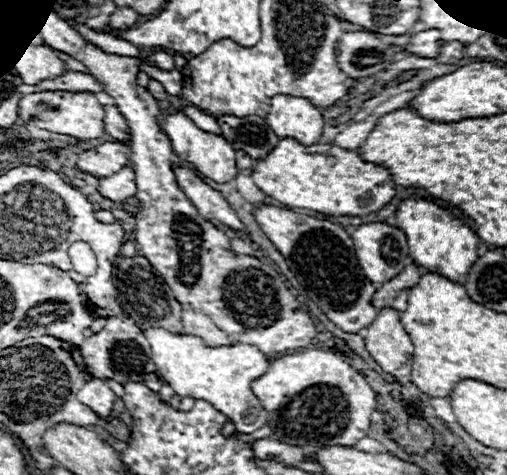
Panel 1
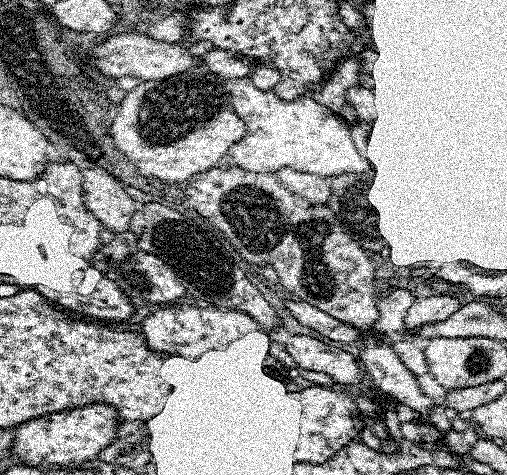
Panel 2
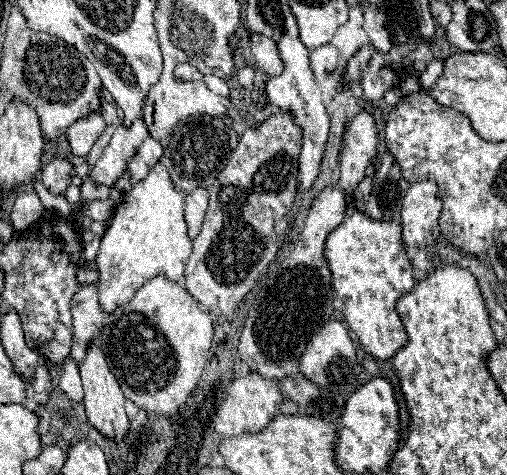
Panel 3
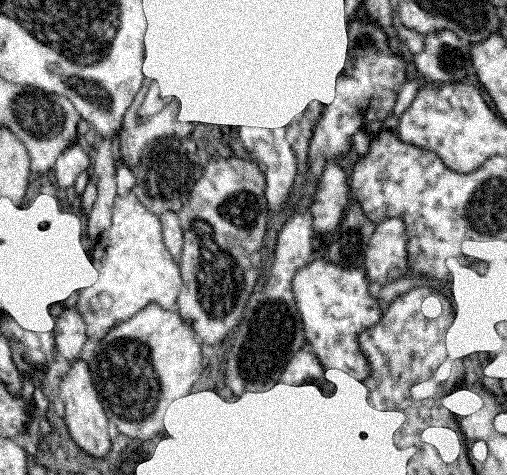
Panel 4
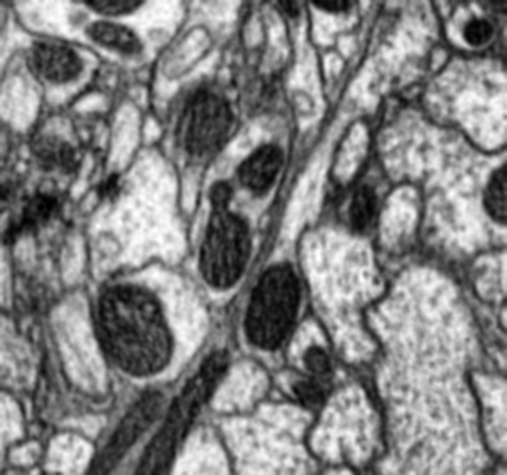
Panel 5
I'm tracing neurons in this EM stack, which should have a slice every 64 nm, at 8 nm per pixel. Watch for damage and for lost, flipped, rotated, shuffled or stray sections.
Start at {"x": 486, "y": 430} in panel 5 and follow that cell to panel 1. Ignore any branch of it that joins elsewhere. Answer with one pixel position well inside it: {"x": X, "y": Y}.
{"x": 479, "y": 89}

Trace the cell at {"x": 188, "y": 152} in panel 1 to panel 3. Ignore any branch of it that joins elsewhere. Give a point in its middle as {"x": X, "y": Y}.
{"x": 362, "y": 145}

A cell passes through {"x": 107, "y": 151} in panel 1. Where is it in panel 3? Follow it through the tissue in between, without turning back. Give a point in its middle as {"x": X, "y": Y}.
{"x": 267, "y": 53}

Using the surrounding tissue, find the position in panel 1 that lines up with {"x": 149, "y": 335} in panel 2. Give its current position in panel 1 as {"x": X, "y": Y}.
{"x": 390, "y": 185}

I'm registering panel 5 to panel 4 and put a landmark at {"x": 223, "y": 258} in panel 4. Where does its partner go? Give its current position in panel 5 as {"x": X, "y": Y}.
{"x": 232, "y": 226}

